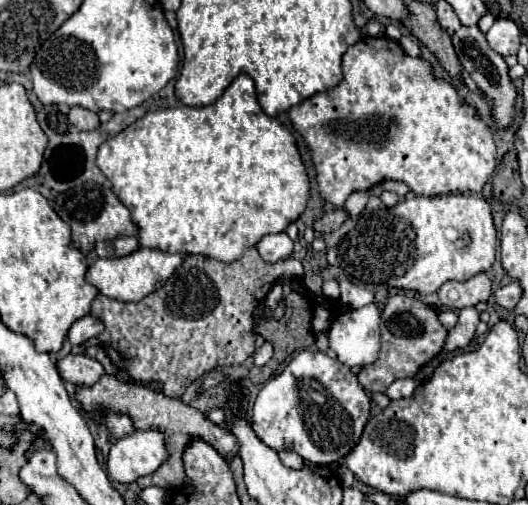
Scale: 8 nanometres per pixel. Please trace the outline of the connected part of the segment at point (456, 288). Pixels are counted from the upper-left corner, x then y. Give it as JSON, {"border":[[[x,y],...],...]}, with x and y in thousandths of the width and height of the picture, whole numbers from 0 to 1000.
{"border":[[[907,539],[881,558],[843,558],[828,582],[843,606],[873,614],[922,594],[930,582],[930,554],[919,539]]]}

